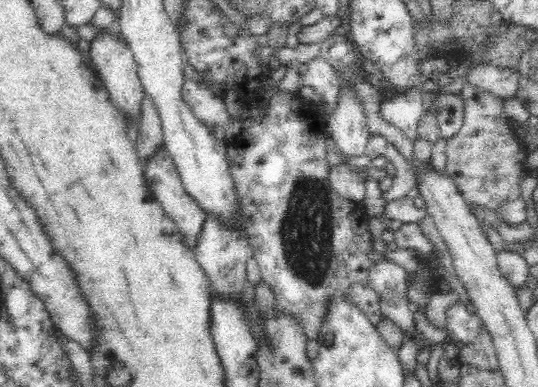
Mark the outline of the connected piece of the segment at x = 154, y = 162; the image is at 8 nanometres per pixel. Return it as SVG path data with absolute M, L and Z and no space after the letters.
M161 147L157 153L153 153L153 157L147 159L147 163L143 165L145 179L148 181L151 193L164 212L174 221L178 227L180 234L183 236L183 243L187 244L192 250L197 245L197 235L203 229L206 213L199 207L199 204L190 197L183 187L179 172L175 167L175 162L171 161L167 150Z

